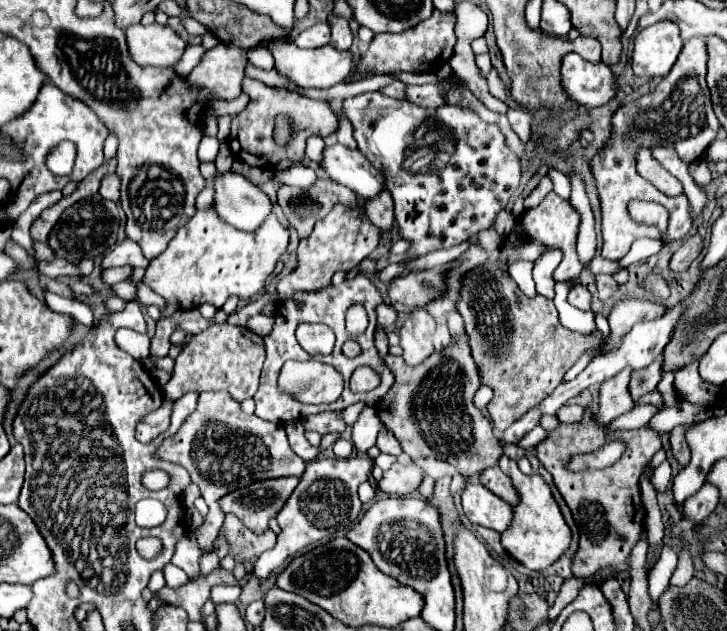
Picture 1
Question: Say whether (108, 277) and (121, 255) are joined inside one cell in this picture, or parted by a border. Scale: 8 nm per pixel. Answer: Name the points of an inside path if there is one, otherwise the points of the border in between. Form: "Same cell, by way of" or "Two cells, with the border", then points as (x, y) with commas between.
Two cells, with the border (103, 269), (110, 269), (123, 266), (131, 266), (132, 268), (134, 268)

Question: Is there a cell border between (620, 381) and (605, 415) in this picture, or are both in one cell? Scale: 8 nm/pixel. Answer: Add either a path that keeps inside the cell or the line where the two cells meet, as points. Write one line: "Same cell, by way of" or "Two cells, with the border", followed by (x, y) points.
Same cell, by way of (613, 392)

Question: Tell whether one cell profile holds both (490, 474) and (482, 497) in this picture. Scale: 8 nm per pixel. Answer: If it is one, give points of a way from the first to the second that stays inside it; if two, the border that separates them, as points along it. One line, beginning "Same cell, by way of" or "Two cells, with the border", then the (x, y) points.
Two cells, with the border (475, 479), (480, 481), (482, 486), (488, 488), (492, 494), (496, 494), (496, 496), (499, 496), (504, 502), (511, 504), (513, 507)

